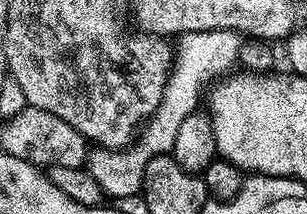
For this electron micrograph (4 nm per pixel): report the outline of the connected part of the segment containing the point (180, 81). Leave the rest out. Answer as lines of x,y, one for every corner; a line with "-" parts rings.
213,29
178,35
177,48
173,52
173,63
165,81
159,105
146,119
136,138
126,148
92,147
86,155
85,168
108,197
136,197
143,182
147,164
157,155
172,153
176,133
187,116
198,109
201,84
228,73
238,63
241,47
240,35
234,30

